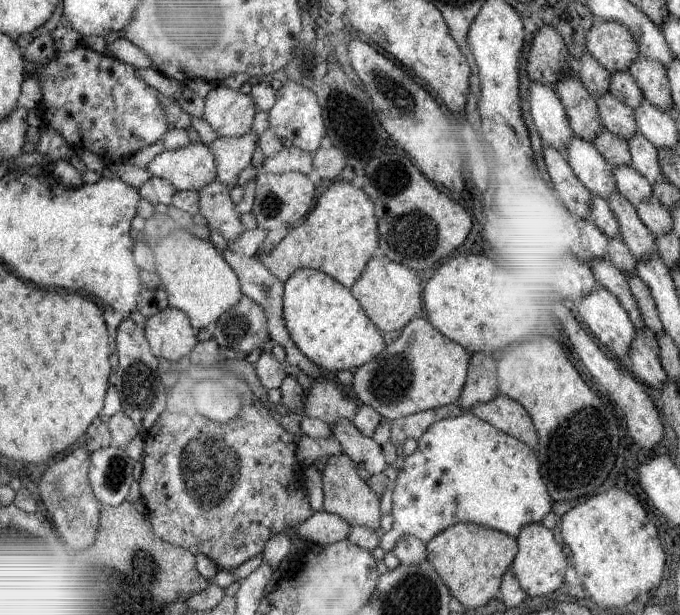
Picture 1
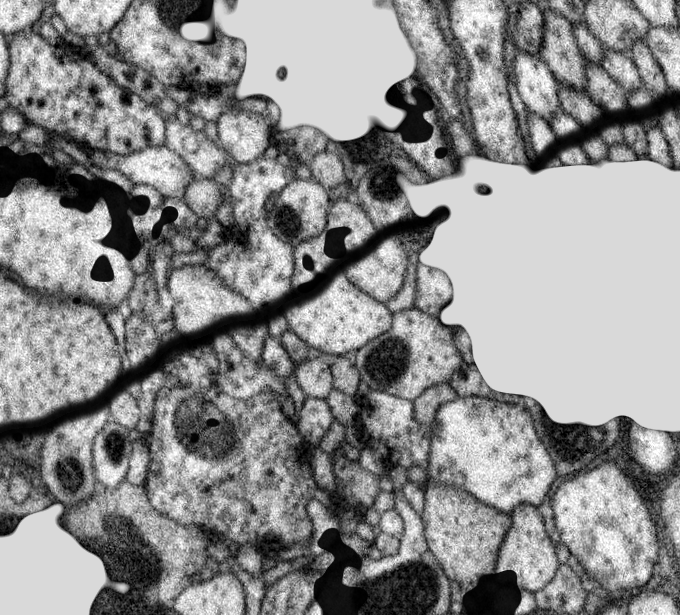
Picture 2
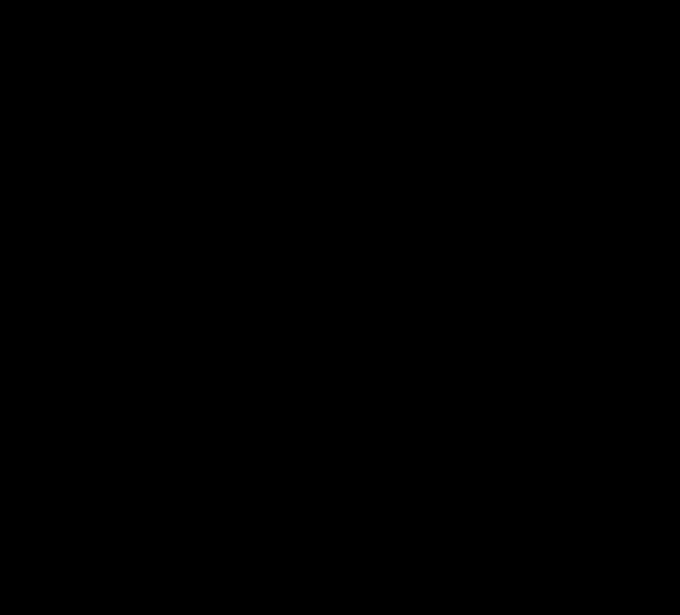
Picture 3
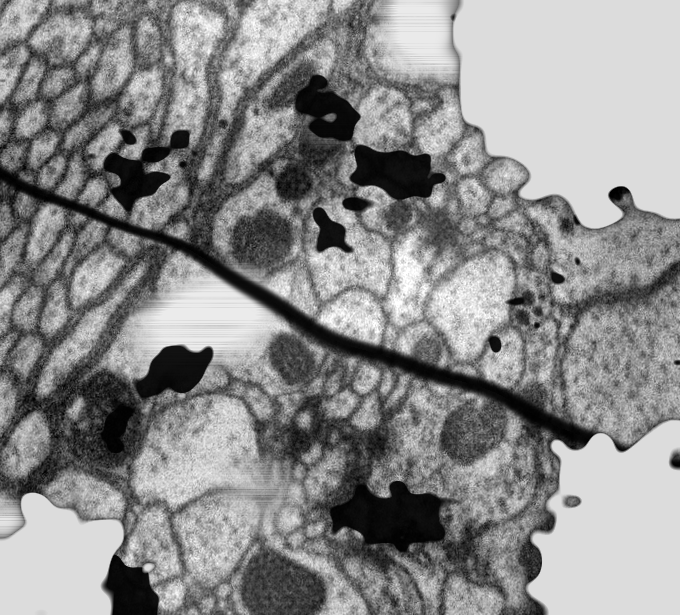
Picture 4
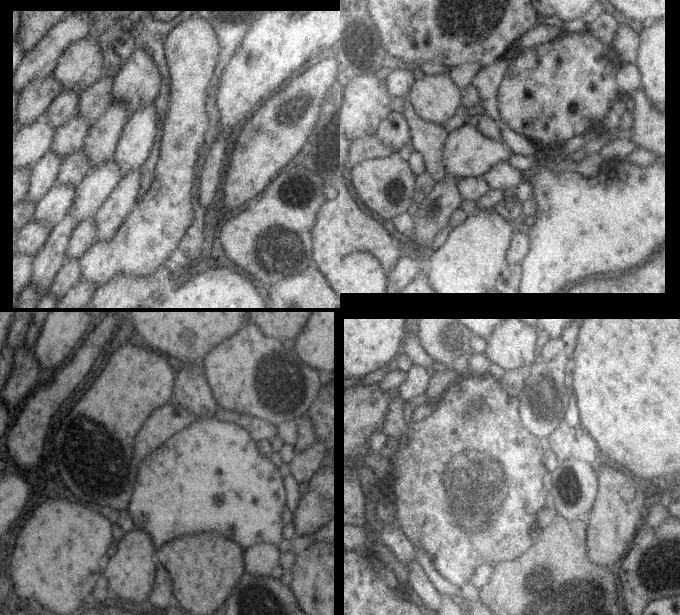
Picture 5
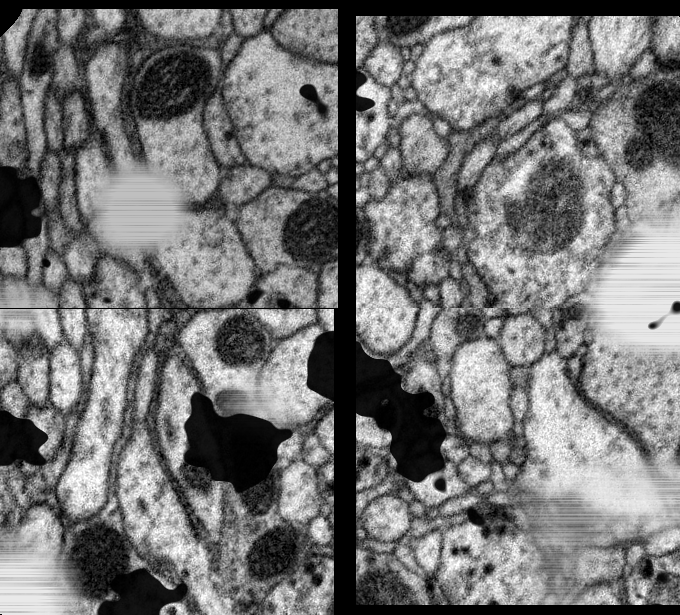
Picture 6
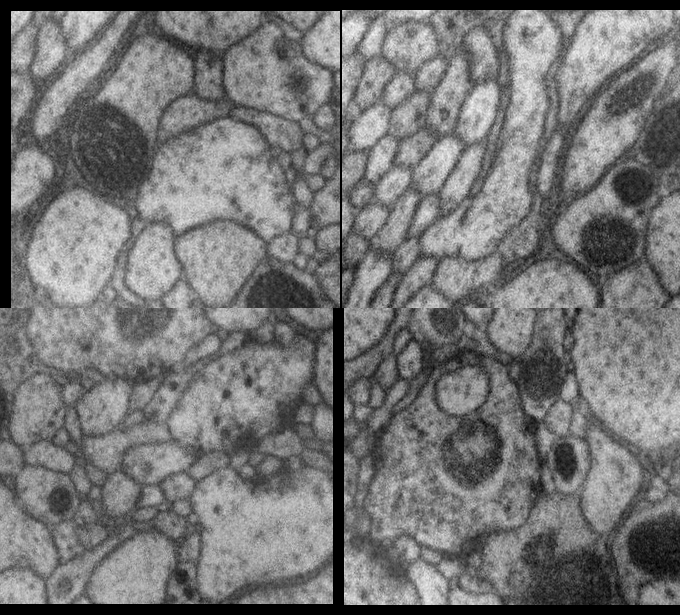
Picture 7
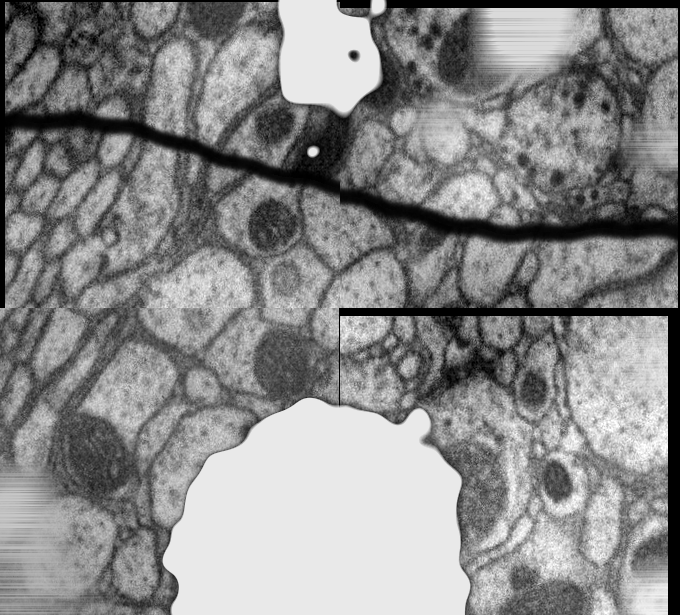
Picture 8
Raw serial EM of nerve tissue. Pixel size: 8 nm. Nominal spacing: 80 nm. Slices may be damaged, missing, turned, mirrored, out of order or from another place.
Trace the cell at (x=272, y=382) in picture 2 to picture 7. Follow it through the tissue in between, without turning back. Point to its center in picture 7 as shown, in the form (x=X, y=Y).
(x=458, y=394)

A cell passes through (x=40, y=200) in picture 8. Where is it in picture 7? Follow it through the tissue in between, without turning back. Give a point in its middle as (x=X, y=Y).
(x=395, y=180)

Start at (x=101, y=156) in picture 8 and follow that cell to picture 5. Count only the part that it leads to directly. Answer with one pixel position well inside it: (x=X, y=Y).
(x=135, y=144)

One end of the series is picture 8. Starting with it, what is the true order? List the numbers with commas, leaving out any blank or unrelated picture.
8, 6, 5, 1, 7, 4, 2

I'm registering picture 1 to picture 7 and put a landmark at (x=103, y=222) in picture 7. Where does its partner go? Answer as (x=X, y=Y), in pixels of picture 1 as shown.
(x=587, y=519)

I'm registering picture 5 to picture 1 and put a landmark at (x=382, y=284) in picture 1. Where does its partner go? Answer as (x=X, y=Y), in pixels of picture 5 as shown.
(x=310, y=295)

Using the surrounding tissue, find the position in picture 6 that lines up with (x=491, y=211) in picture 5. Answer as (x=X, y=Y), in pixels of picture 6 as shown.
(x=480, y=436)

